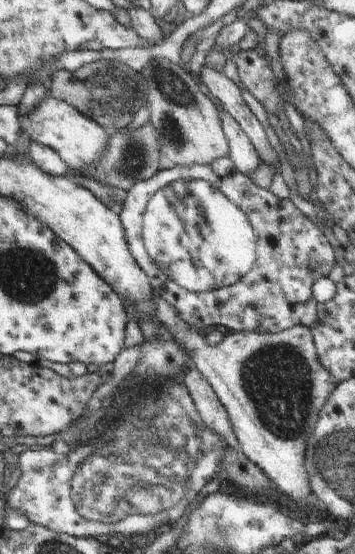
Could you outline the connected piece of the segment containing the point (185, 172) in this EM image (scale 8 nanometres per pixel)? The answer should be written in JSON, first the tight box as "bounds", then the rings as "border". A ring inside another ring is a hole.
{"bounds":[117,156,335,333],"border":[[[229,156],[220,157],[208,165],[180,165],[160,169],[150,179],[137,181],[126,192],[122,209],[117,212],[124,232],[126,247],[136,265],[148,278],[154,295],[164,299],[174,311],[194,329],[226,327],[234,333],[254,331],[256,333],[279,332],[300,324],[304,303],[310,299],[312,283],[318,277],[326,277],[335,259],[333,249],[326,242],[324,233],[313,226],[290,200],[280,199],[270,191],[259,188],[240,173]],[[204,180],[218,189],[232,205],[244,212],[255,235],[255,260],[249,270],[236,283],[228,287],[214,288],[205,292],[189,292],[168,279],[146,253],[146,243],[141,238],[142,214],[146,211],[152,194],[173,181]]]}

